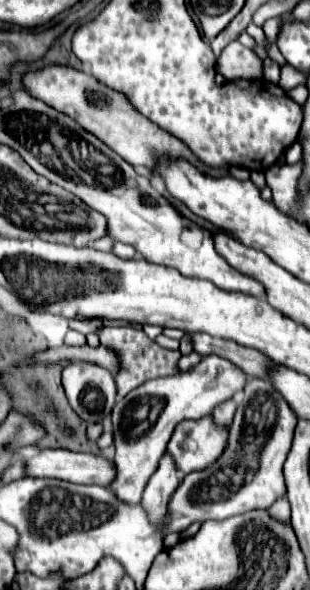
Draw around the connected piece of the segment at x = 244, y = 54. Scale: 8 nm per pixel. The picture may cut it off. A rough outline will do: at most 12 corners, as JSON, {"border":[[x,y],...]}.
{"border":[[239,42],[217,60],[227,80],[263,78],[263,60]]}

